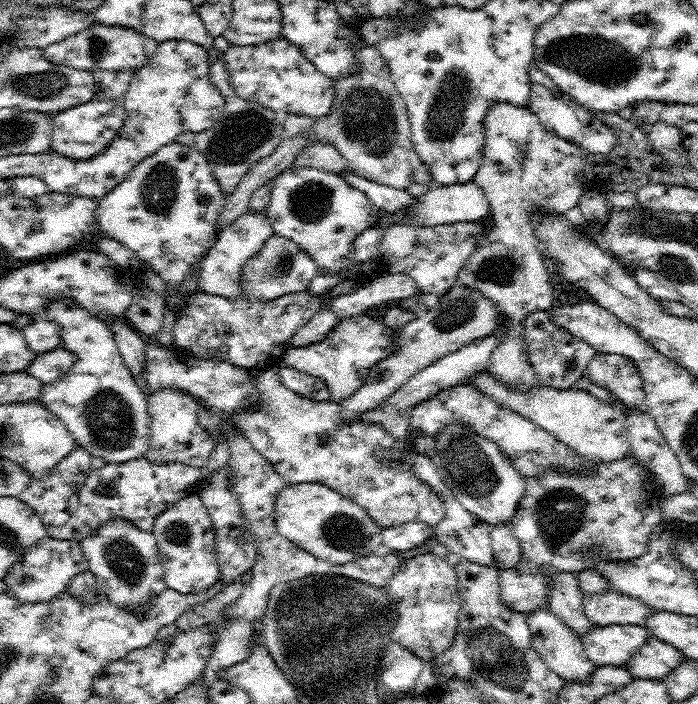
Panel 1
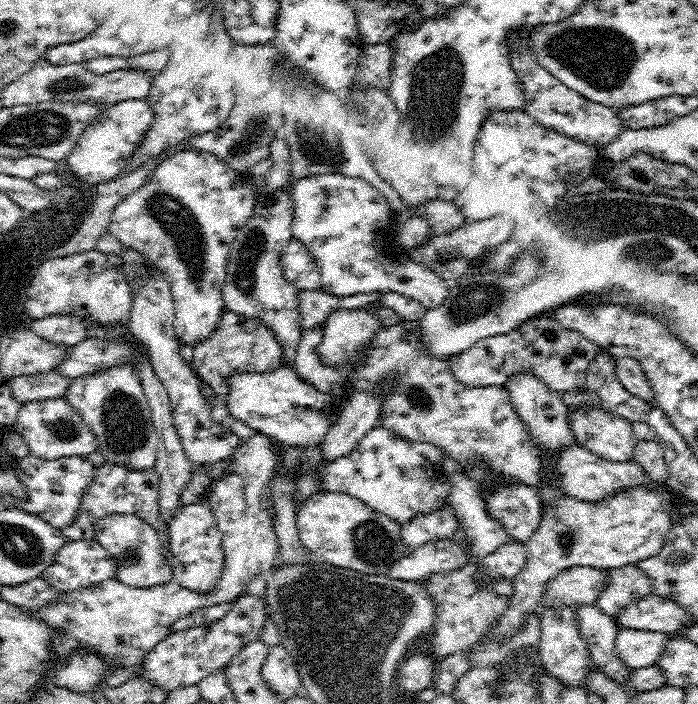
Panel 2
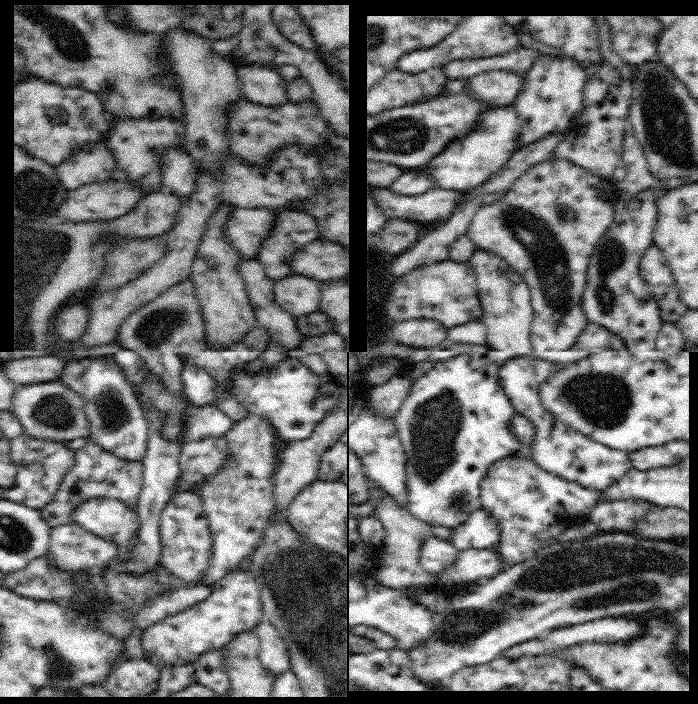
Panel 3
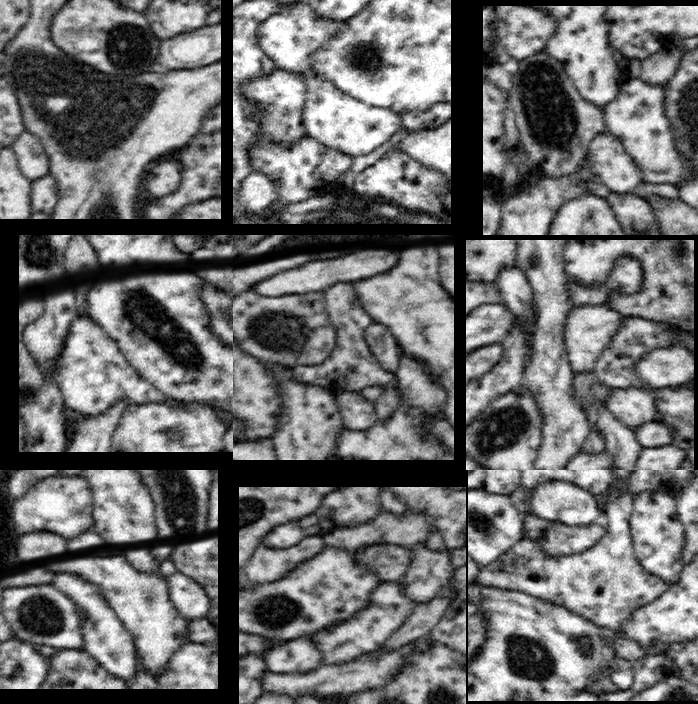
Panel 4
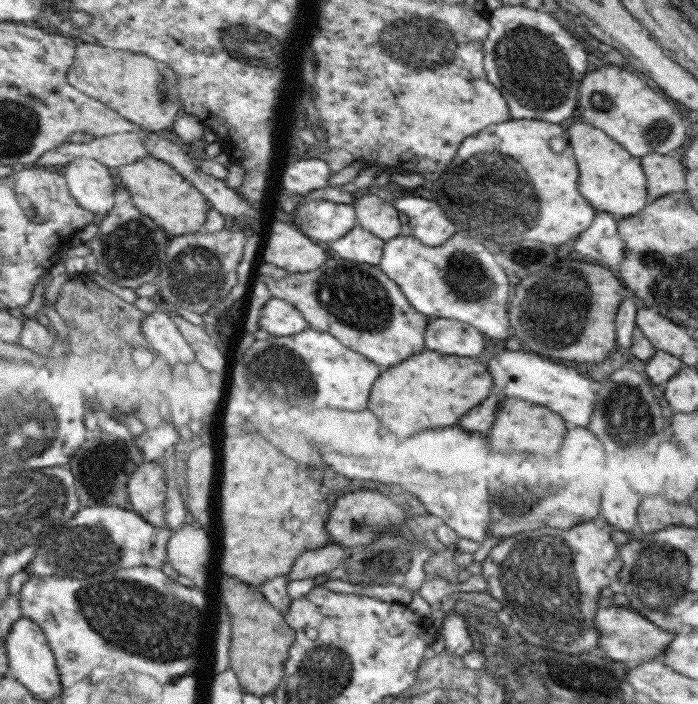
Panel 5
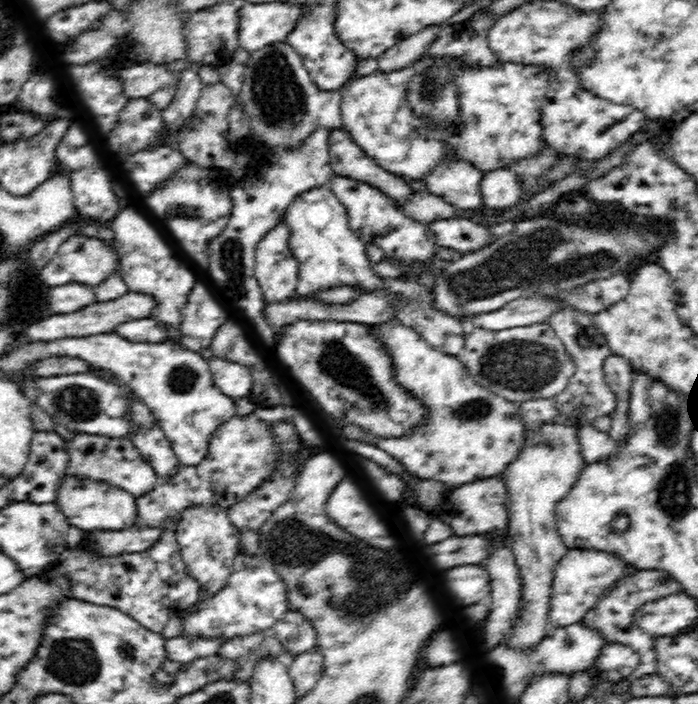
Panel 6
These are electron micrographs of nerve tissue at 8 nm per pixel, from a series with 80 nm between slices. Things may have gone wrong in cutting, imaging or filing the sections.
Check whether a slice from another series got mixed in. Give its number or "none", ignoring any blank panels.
5

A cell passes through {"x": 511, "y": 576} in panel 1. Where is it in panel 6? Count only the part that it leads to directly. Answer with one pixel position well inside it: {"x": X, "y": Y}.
{"x": 583, "y": 577}

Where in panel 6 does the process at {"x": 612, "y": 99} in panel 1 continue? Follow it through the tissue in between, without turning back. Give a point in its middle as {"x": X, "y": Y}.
{"x": 658, "y": 50}

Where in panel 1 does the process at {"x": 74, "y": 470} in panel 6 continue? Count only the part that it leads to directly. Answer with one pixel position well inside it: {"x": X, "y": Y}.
{"x": 137, "y": 491}

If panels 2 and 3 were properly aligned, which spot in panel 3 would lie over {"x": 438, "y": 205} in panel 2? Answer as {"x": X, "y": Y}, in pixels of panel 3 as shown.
{"x": 418, "y": 539}

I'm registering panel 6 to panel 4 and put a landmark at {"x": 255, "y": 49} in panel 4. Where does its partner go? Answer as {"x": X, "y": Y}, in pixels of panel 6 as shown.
{"x": 489, "y": 53}

